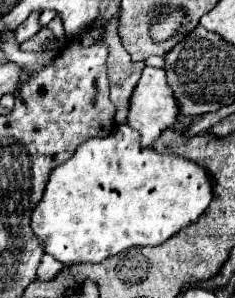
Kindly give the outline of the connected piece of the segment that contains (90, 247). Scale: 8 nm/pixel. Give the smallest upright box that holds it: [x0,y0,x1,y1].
[33,125,213,265]

